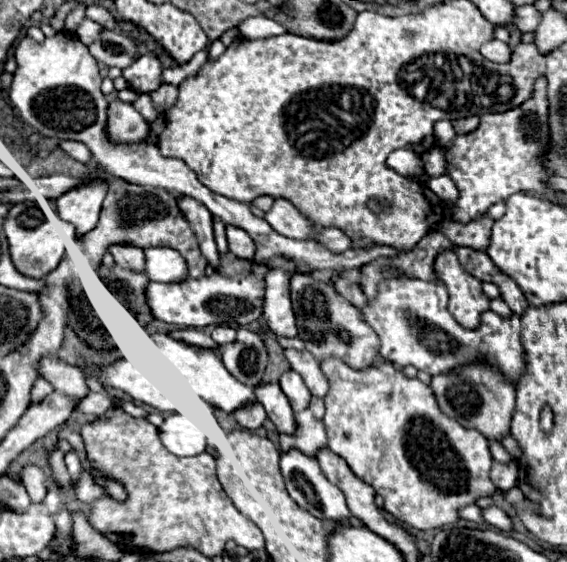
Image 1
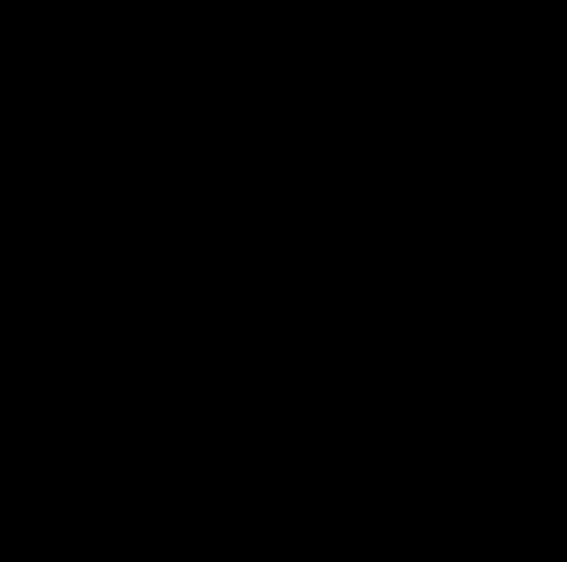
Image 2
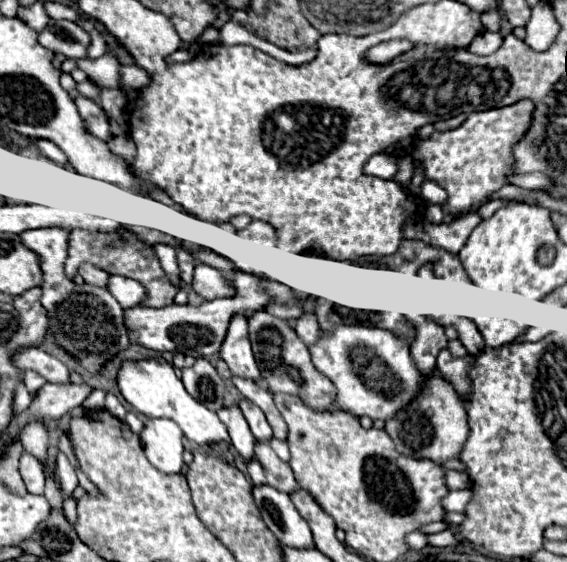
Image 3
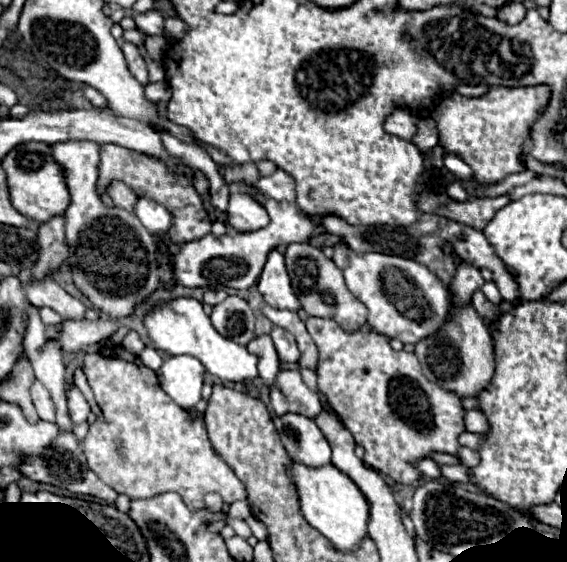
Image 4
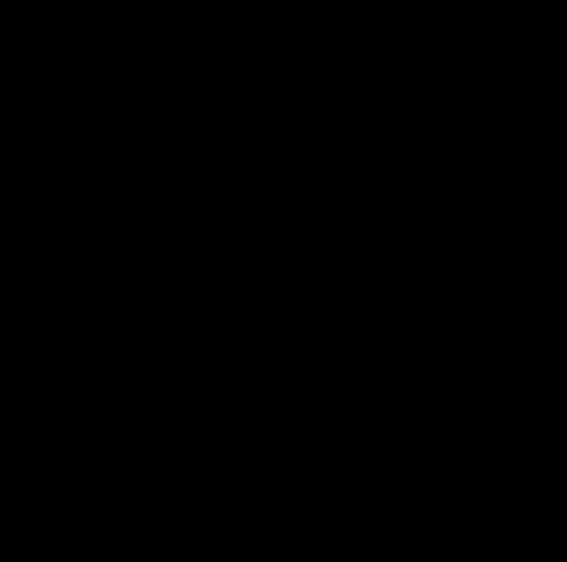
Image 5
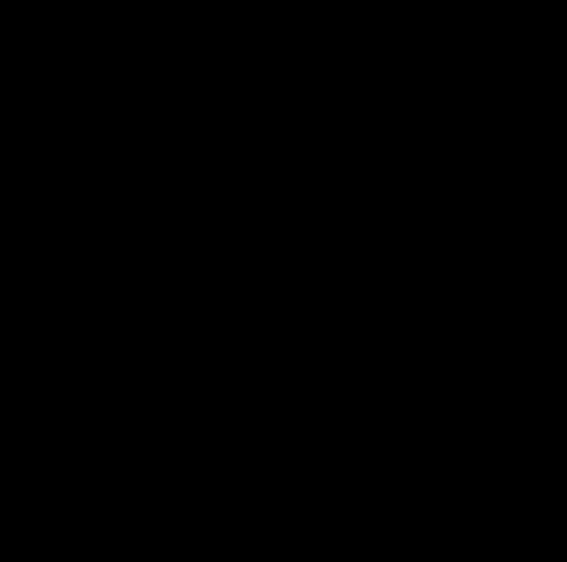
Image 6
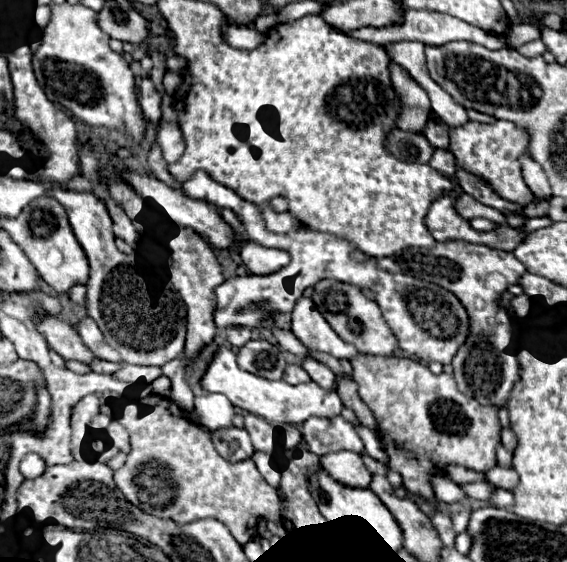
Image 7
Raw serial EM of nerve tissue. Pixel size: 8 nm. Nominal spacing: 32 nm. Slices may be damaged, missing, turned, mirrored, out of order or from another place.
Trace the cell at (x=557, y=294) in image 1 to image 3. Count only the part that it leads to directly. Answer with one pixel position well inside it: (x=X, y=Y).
(x=501, y=254)

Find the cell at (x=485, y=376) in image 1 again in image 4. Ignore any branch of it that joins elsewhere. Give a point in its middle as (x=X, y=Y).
(x=462, y=359)

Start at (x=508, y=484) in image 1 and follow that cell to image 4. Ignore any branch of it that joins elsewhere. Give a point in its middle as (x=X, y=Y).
(x=473, y=441)

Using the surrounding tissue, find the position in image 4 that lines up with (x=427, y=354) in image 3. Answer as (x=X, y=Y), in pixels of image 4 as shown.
(x=463, y=291)

